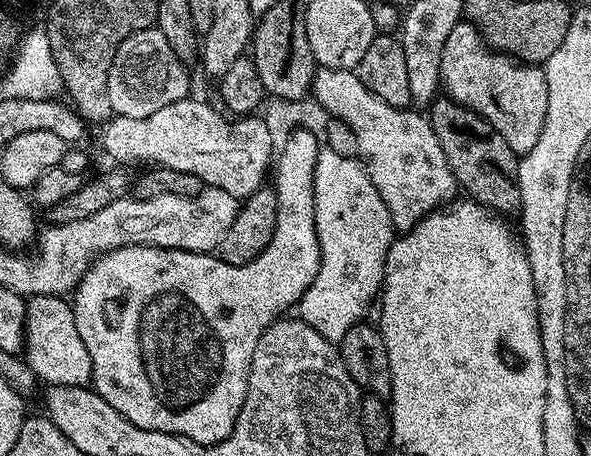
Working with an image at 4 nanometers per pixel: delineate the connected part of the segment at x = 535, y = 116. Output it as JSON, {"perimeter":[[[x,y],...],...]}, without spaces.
{"perimeter":[[[464,19],[451,27],[451,35],[447,35],[447,43],[443,46],[441,89],[450,101],[475,111],[491,123],[491,127],[507,139],[507,147],[511,147],[511,151],[524,155],[535,147],[535,143],[539,143],[539,135],[543,135],[543,123],[547,119],[544,68],[526,65],[508,53],[490,49],[477,28]]]}

